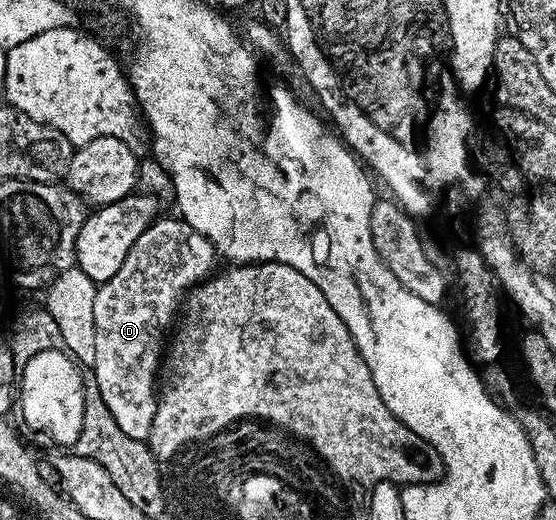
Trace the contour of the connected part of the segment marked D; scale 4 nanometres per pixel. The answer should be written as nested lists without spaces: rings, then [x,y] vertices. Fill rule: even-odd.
[[[156,218],[155,222],[133,241],[133,249],[125,257],[121,269],[109,277],[109,281],[98,284],[93,301],[93,325],[97,329],[97,349],[93,374],[97,389],[101,391],[101,401],[109,405],[113,421],[121,428],[121,433],[134,439],[147,440],[153,425],[157,402],[157,376],[161,371],[161,360],[165,355],[165,344],[169,332],[176,322],[181,304],[191,288],[210,279],[216,270],[217,252],[211,240],[205,238],[197,229],[193,229],[182,218]]]

